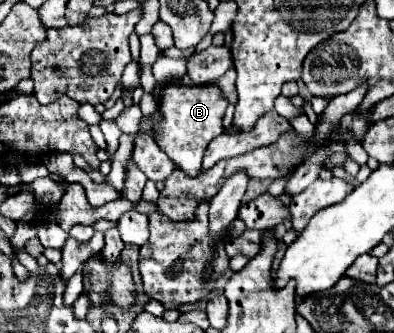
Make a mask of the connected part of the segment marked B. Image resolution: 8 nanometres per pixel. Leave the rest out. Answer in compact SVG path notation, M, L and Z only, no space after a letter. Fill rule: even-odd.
M172 79L162 85L160 97L160 127L156 129L156 141L160 149L178 165L186 175L196 177L200 173L202 157L208 143L224 133L222 117L228 107L224 93L218 85L184 85Z

